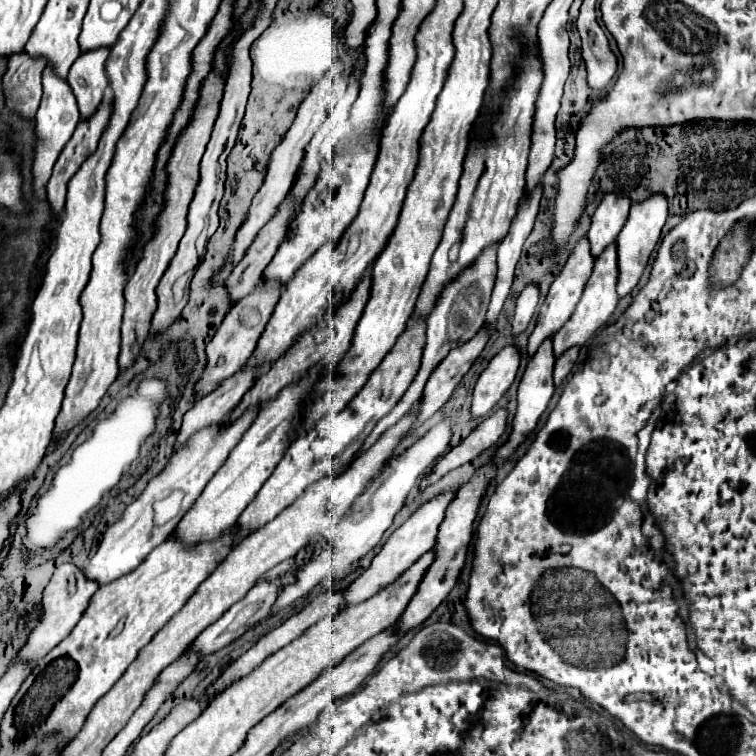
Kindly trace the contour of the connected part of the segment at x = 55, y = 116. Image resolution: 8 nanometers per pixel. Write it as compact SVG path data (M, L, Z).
M46 69L42 75L42 83L44 83L44 95L42 95L40 109L36 113L36 129L34 129L36 143L34 143L34 161L32 161L32 185L34 185L36 197L40 201L46 201L46 183L50 179L52 167L54 167L62 147L72 137L72 133L80 121L80 113L78 113L74 95L70 93L70 85L64 79L58 79L50 69Z

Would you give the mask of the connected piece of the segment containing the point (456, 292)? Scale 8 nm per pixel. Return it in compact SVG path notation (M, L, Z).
M490 249L490 253L482 253L482 257L478 257L478 265L474 265L474 269L466 269L466 273L462 273L462 277L458 277L458 281L454 281L454 285L450 285L450 289L446 289L446 293L442 295L442 301L438 301L438 309L434 309L434 313L430 315L430 321L426 321L426 345L422 349L422 359L420 359L420 369L414 377L414 381L410 383L410 387L406 389L406 393L402 395L402 399L398 401L398 405L378 421L378 425L372 429L370 437L364 441L362 449L354 455L354 459L358 455L362 455L366 449L370 449L378 437L388 431L392 425L396 425L402 417L406 417L410 413L410 409L420 401L424 385L428 381L428 377L432 375L434 367L456 347L464 345L466 341L470 341L480 327L484 325L484 317L486 317L486 309L490 303L490 293L492 293L492 285L494 285L494 269L496 269L496 261L494 261L494 253L496 249Z

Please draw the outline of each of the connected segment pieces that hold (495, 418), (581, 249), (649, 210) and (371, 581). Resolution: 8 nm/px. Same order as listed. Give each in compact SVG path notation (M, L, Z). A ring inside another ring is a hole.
M494 409L484 421L480 421L478 427L460 445L456 445L452 451L448 451L432 467L432 471L422 477L420 491L424 491L428 485L432 485L438 479L442 479L448 471L458 469L460 465L476 459L482 451L498 445L498 439L500 439L500 435L506 429L506 417L508 417L508 411L506 409Z
M582 237L582 239L576 243L576 247L572 249L566 267L564 267L562 273L556 277L556 281L550 285L550 291L548 291L548 295L546 295L546 301L544 301L544 305L540 307L536 327L534 327L534 331L532 331L530 339L528 339L528 347L526 347L526 355L528 355L528 359L536 353L536 349L542 345L544 339L548 339L548 337L552 337L554 333L558 333L560 327L570 319L570 315L572 315L574 309L576 309L576 303L578 303L580 297L582 297L584 285L586 285L586 281L590 279L592 265L594 265L594 257L592 257L592 253L590 253L588 239Z
M654 195L646 203L634 205L630 209L630 217L626 221L628 225L622 229L622 233L618 235L618 241L616 241L616 249L618 249L618 285L616 285L616 291L620 297L626 297L638 285L638 281L640 281L646 265L648 265L648 259L650 259L658 239L660 239L666 217L668 217L668 205L666 205L666 199L662 199L662 195Z
M450 487L450 489L446 489L442 495L432 497L432 499L430 499L428 503L424 503L402 527L398 527L398 529L388 537L388 541L382 545L380 553L372 559L372 565L370 565L352 585L348 585L348 589L346 589L346 607L348 607L348 605L356 605L356 601L366 601L366 597L372 597L374 593L378 593L380 589L384 589L386 585L390 585L390 581L398 579L398 577L410 567L410 563L418 561L418 557L422 557L422 553L426 553L426 551L430 551L430 549L434 547L438 527L440 527L440 523L444 521L446 509L448 509L448 505L454 501L456 491L458 491L458 487Z

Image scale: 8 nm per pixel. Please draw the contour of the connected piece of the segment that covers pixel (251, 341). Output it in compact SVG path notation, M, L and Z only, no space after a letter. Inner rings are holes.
M258 285L248 297L238 301L222 321L222 325L216 329L212 341L206 345L206 367L198 383L194 385L194 397L202 399L208 393L212 393L224 379L232 377L242 369L244 361L254 353L254 345L258 343L258 337L262 335L262 329L266 327L266 321L270 319L270 313L274 311L274 305L278 303L278 289L266 289L266 285Z

